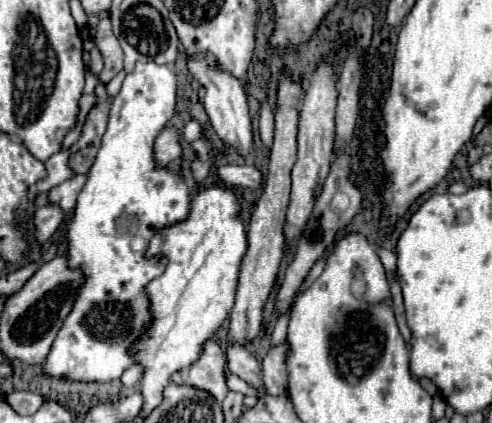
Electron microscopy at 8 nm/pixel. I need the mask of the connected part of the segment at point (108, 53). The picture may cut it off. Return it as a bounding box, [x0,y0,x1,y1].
[95,18,123,84]

